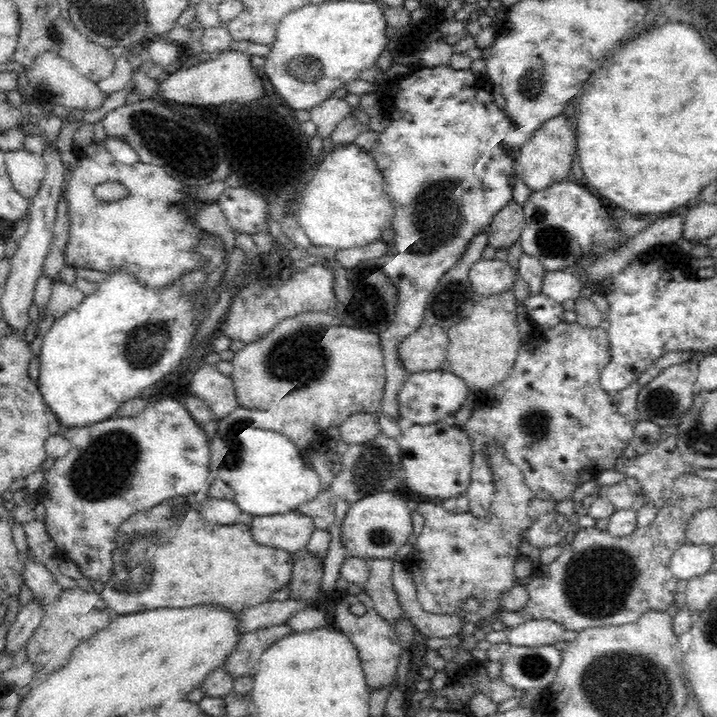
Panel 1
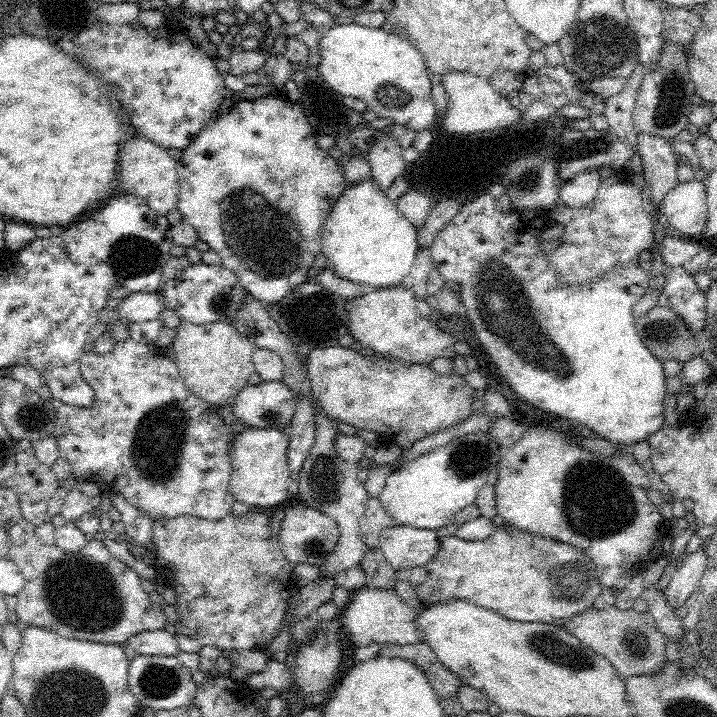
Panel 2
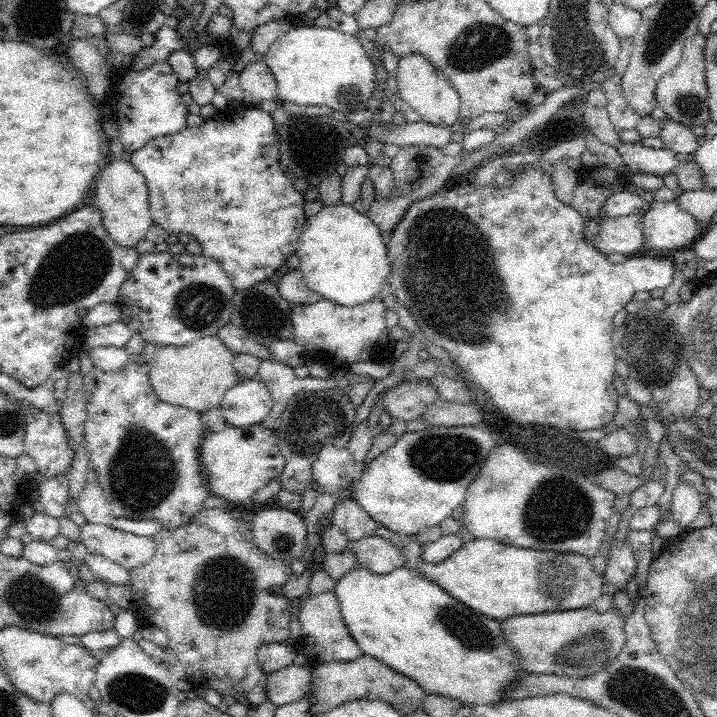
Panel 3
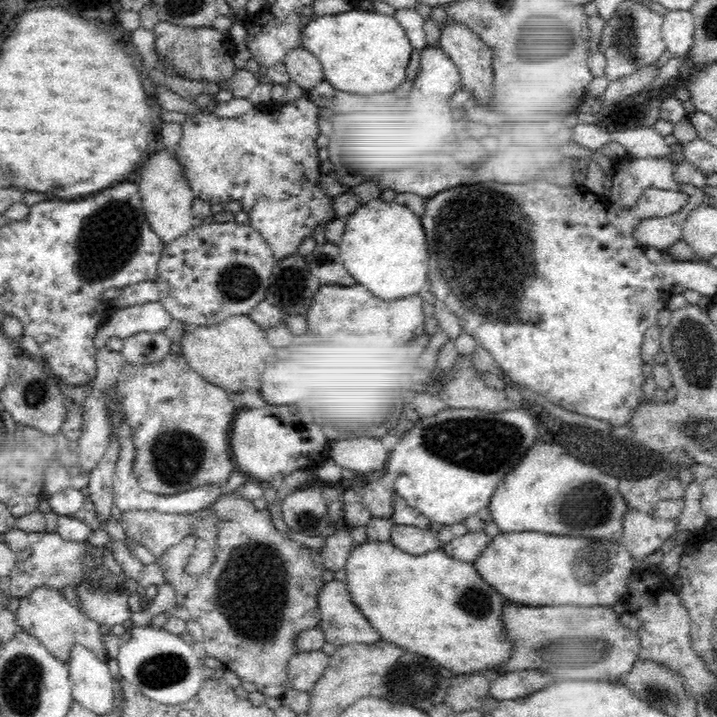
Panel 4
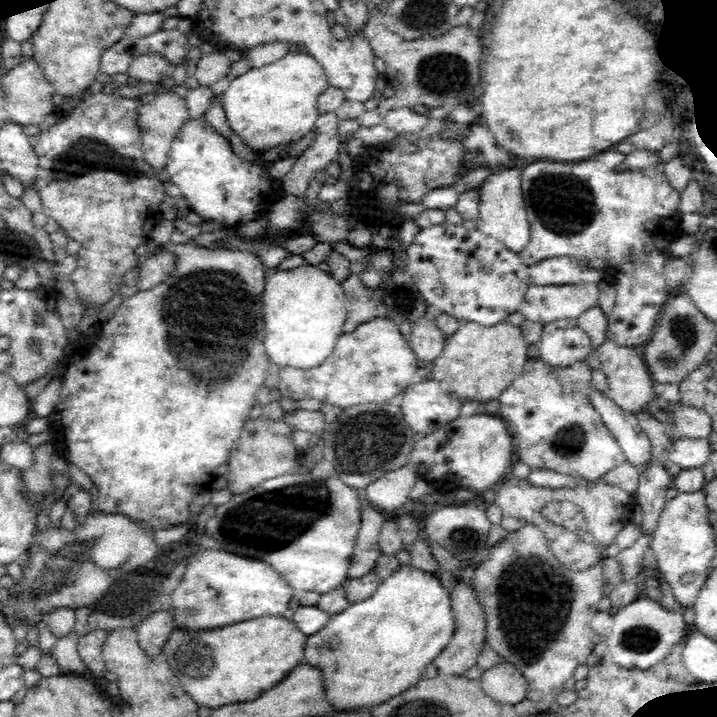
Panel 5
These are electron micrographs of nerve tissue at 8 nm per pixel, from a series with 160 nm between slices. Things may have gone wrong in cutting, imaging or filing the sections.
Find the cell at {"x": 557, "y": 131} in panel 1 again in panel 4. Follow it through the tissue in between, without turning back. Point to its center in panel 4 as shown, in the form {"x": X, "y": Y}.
{"x": 167, "y": 197}

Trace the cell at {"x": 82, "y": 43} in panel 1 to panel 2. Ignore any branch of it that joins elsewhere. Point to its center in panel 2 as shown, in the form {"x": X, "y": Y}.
{"x": 679, "y": 25}

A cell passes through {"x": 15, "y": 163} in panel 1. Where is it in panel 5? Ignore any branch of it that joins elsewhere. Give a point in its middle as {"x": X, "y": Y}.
{"x": 1, "y": 401}

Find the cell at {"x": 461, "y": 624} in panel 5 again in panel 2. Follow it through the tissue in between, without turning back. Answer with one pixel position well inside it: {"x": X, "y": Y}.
{"x": 378, "y": 616}

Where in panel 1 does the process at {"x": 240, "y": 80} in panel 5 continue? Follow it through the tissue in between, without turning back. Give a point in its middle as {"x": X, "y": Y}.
{"x": 319, "y": 47}

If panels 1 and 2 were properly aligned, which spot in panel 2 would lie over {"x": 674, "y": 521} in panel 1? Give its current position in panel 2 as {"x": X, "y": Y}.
{"x": 23, "y": 535}

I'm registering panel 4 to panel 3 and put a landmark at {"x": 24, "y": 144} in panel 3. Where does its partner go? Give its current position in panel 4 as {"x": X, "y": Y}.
{"x": 72, "y": 117}

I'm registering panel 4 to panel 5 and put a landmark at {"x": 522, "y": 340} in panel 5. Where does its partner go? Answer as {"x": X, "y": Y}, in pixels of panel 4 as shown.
{"x": 183, "y": 349}

